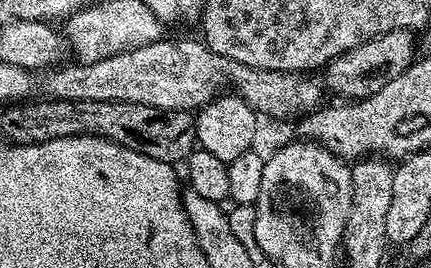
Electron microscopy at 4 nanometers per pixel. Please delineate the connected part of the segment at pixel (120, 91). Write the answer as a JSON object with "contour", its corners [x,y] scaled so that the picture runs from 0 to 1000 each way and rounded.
{"contour":[[[381,134],[369,157],[313,172],[227,231],[146,243],[123,265],[123,362],[169,381],[313,381],[353,388],[353,403],[450,418],[531,325],[603,433],[689,444],[731,407],[752,354],[749,310],[717,272],[585,254],[492,194],[476,153],[452,142]]]}

